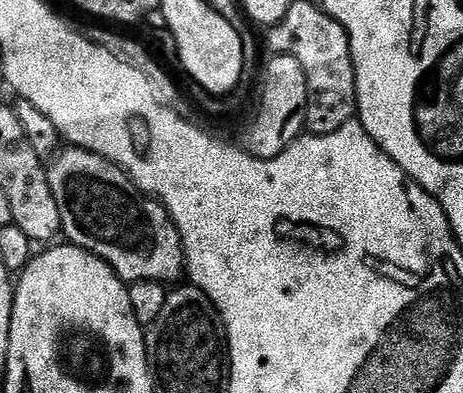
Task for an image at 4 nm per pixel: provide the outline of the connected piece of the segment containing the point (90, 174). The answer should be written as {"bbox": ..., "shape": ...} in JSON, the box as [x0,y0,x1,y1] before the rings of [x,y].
{"bbox":[47,146,186,285],"shape":[[[65,146],[56,158],[47,164],[50,193],[58,201],[58,213],[62,217],[62,235],[71,246],[81,247],[104,259],[114,270],[116,276],[131,285],[138,281],[158,281],[168,285],[186,271],[181,237],[168,210],[160,200],[144,194],[128,174],[106,157],[96,155],[81,147]]]}

